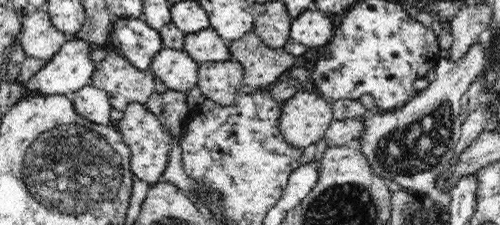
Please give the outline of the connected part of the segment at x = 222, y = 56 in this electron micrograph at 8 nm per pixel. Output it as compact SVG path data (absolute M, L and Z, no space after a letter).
M210 27L187 34L183 44L183 51L192 56L197 63L232 60L228 43L220 38L216 30Z

